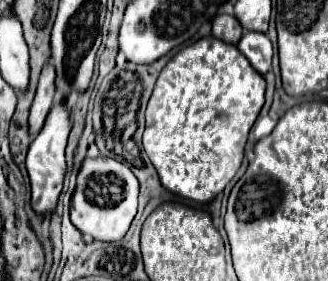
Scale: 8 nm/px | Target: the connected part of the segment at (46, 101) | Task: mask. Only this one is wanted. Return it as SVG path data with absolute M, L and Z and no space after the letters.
M46 64L38 82L38 90L34 96L34 102L30 106L30 118L28 118L28 126L30 126L30 140L36 138L36 134L42 130L44 120L50 112L52 106L52 98L54 98L54 66Z

